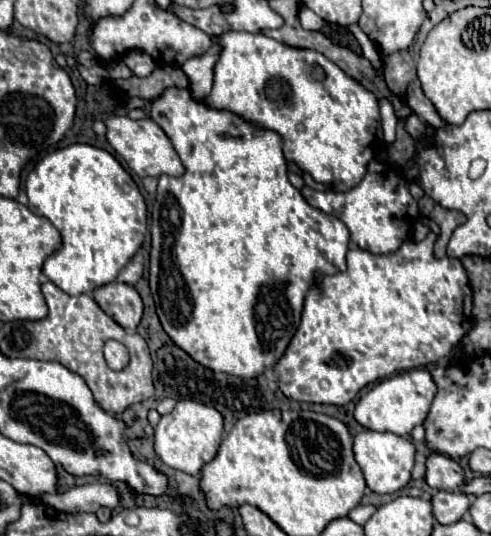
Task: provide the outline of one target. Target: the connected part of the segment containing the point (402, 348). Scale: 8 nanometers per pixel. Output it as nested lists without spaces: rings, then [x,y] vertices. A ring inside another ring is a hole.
[[[430,233],[424,241],[416,243],[416,241],[404,241],[392,255],[372,255],[370,251],[364,249],[352,249],[348,251],[348,269],[344,273],[336,273],[336,275],[328,275],[324,277],[324,281],[318,287],[312,287],[306,301],[304,301],[304,311],[302,311],[302,323],[296,331],[296,335],[292,337],[284,357],[274,365],[274,371],[278,373],[278,385],[280,391],[296,401],[308,401],[308,403],[330,403],[330,405],[346,405],[348,401],[352,401],[358,391],[378,379],[390,377],[394,373],[400,371],[410,371],[410,369],[418,369],[418,367],[426,367],[436,363],[438,359],[446,357],[460,341],[462,337],[472,329],[474,325],[474,317],[472,317],[472,289],[468,283],[468,275],[462,267],[462,263],[458,259],[450,259],[450,257],[442,257],[436,259],[434,257],[434,241],[436,235]]]

